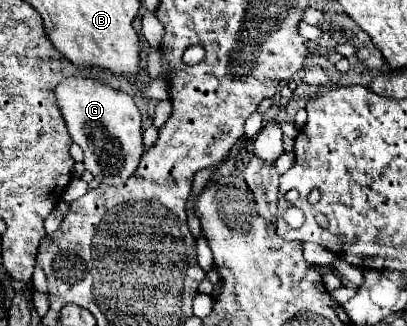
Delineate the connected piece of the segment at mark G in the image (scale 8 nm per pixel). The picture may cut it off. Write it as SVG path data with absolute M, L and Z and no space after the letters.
M66 78L56 86L56 100L72 140L84 150L86 170L100 182L118 186L134 174L144 152L140 112L134 98L92 78Z

